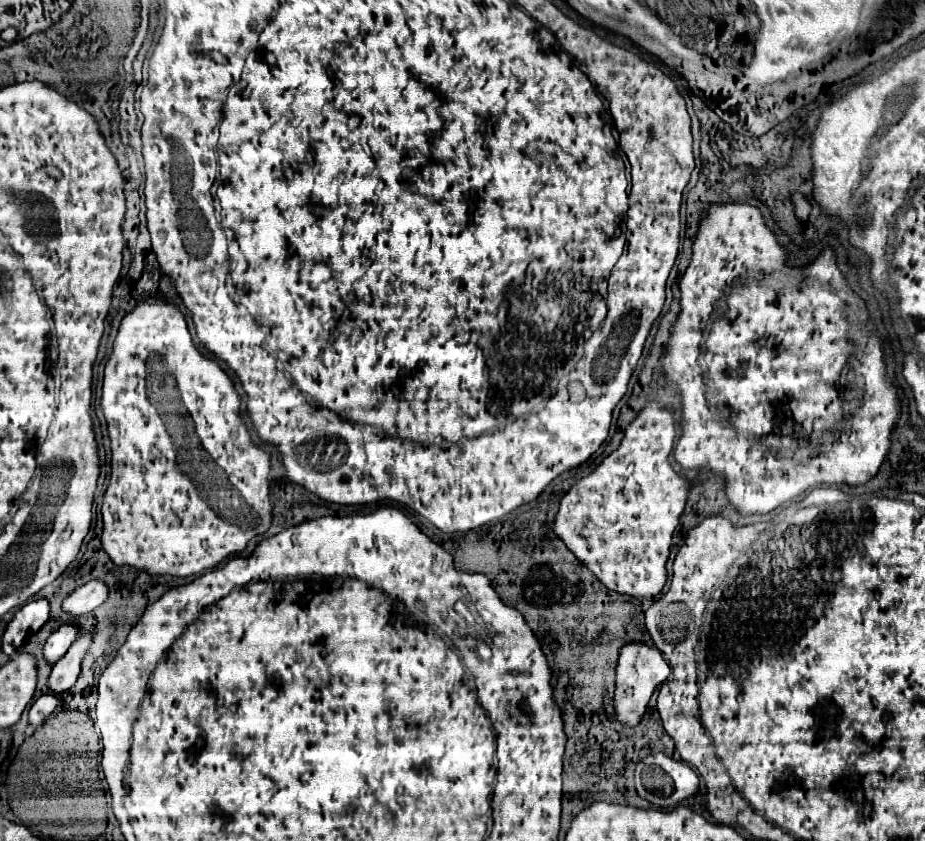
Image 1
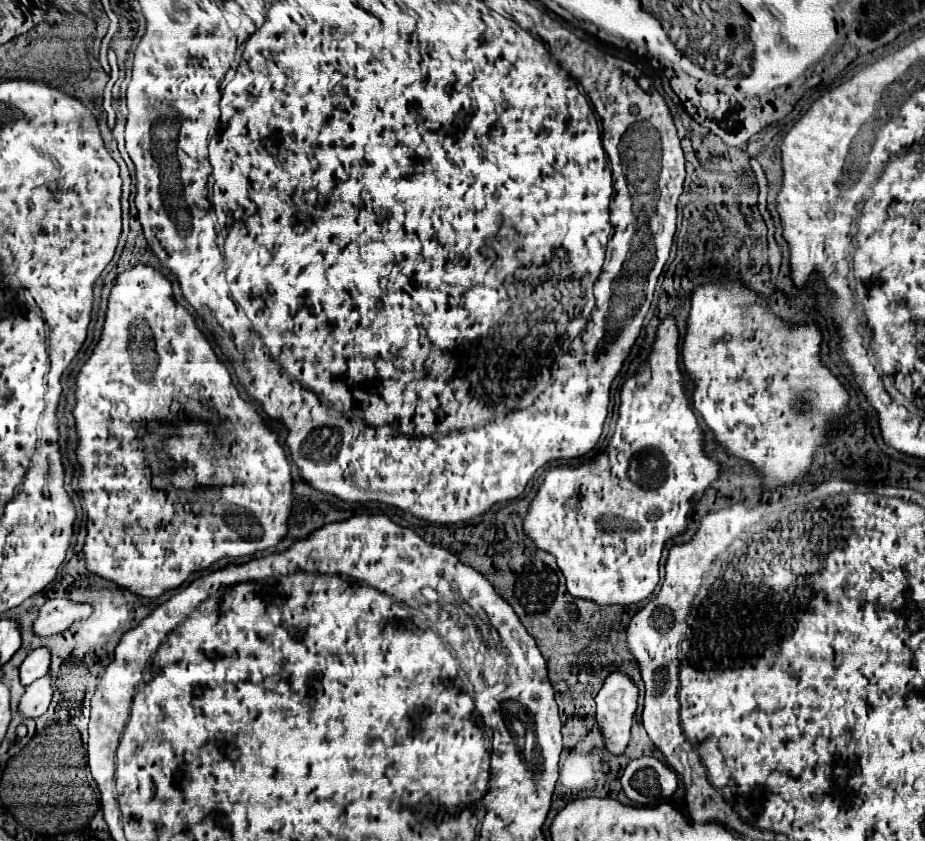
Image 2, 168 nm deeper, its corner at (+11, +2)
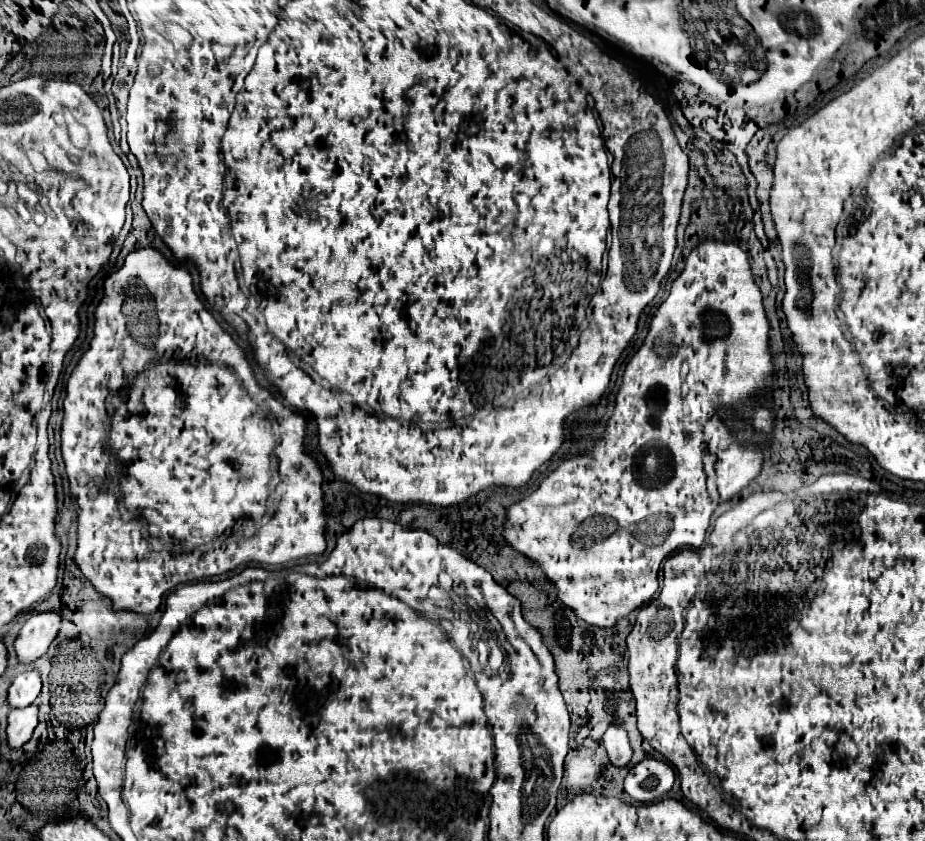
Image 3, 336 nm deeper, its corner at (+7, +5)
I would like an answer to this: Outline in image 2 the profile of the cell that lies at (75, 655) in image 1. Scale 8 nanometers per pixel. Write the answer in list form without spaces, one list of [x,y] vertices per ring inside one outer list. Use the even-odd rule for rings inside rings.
[[[48,672],[30,686],[26,686],[26,692],[20,700],[20,712],[28,718],[42,716],[50,706],[52,692],[54,692],[54,676]]]

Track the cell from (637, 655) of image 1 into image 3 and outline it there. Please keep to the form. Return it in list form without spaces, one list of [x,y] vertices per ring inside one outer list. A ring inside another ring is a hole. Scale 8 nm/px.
[[[612,723],[606,733],[604,733],[604,747],[608,751],[608,759],[614,767],[626,767],[630,763],[632,757],[632,749],[628,743],[628,735],[626,731],[618,725]]]

